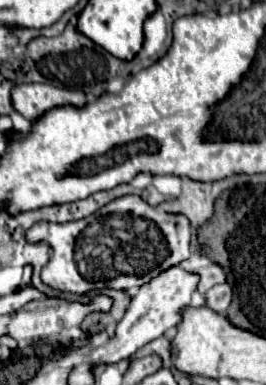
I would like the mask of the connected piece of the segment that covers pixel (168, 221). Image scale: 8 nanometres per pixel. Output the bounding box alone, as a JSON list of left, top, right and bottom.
[27,196,191,294]

